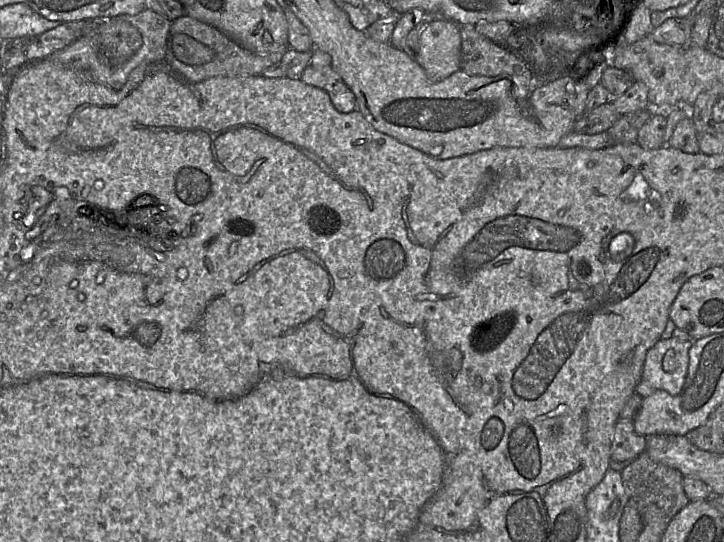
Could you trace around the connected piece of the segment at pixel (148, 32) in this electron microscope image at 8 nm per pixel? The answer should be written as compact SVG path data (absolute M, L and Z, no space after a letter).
M146 8L137 15L122 15L117 17L121 17L122 20L131 23L134 27L139 30L142 35L142 45L138 49L138 51L132 56L133 60L136 60L139 64L142 62L153 63L165 60L167 50L167 39L171 25L170 17L160 13L156 13Z

